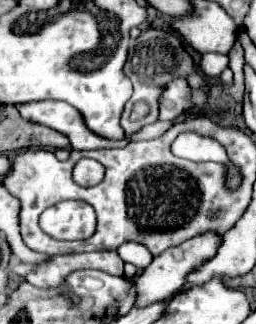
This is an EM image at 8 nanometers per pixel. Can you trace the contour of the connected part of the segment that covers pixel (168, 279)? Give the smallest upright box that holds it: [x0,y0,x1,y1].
[135,236,221,304]

